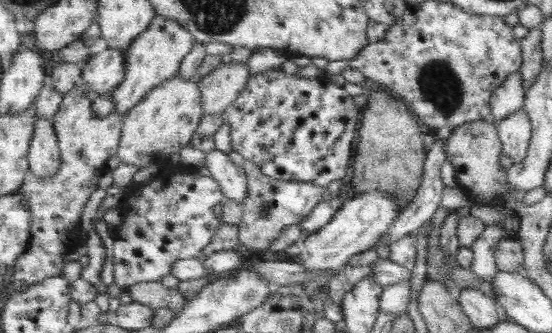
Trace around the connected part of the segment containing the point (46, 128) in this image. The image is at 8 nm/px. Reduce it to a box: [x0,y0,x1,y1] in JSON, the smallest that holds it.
[29,115,61,177]

